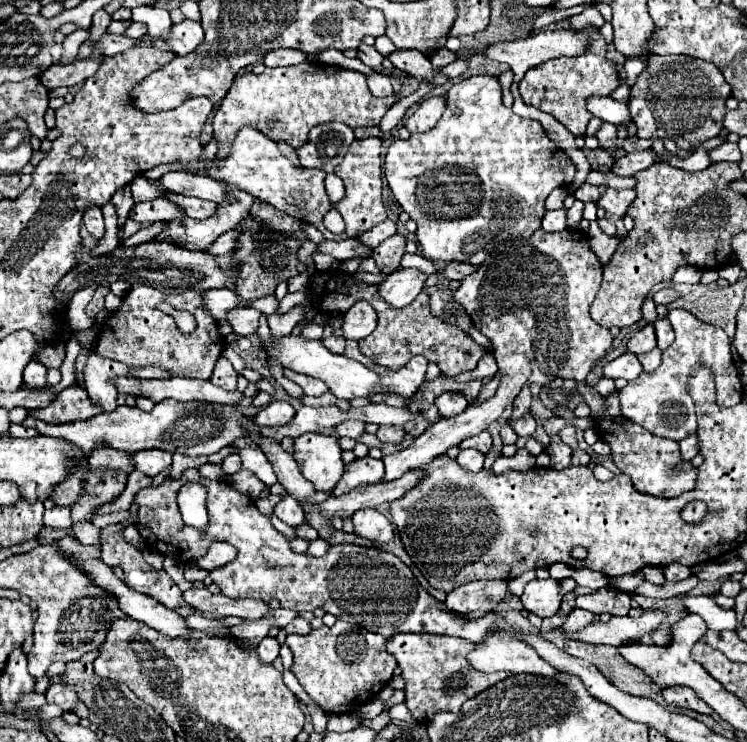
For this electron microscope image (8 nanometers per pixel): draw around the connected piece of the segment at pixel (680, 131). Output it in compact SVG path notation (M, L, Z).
M649 56L645 70L639 74L635 86L631 88L631 100L629 100L629 110L633 116L633 122L637 124L637 138L675 138L675 136L683 136L687 140L691 140L691 144L695 146L697 142L705 142L709 138L715 138L721 132L721 118L725 114L725 100L731 96L731 86L725 82L723 74L709 62L697 60L697 58L689 58L689 56Z

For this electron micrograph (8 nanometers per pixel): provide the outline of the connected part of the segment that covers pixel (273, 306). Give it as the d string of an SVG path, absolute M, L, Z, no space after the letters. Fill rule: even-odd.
M269 294L269 296L263 296L261 300L251 300L251 302L247 302L247 306L249 308L255 308L255 310L259 310L259 312L263 312L263 314L273 314L273 312L277 312L277 308L279 308L279 300L275 298L275 294Z

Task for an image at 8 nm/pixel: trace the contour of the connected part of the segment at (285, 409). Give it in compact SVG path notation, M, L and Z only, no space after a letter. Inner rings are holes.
M275 400L269 406L261 408L259 414L253 420L259 426L283 426L283 424L287 424L293 418L293 414L295 414L295 408L289 402Z

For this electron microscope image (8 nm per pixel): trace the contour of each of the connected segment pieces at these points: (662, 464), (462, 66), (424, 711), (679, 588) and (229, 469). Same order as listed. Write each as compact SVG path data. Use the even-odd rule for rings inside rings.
M617 390L607 396L607 406L609 406L607 414L603 414L595 420L595 428L601 436L601 440L607 440L607 444L611 446L611 458L617 464L617 468L633 480L633 484L639 492L651 494L651 496L661 496L661 498L673 498L695 486L697 468L693 468L689 462L683 462L679 458L679 442L659 438L659 436L651 434L649 430L641 428L639 424L623 418L619 412Z
M457 58L455 62L451 62L451 64L447 64L447 66L437 68L437 72L441 72L441 74L443 74L443 76L447 76L447 78L457 78L457 76L461 76L465 70L467 70L467 64L465 64L465 60L463 60L463 58Z
M397 634L387 640L387 650L397 658L401 676L405 680L405 704L413 718L421 724L433 720L437 712L457 712L465 700L505 680L509 674L485 674L475 670L467 654L477 644L457 636L421 636L421 634Z
M689 576L687 580L681 580L681 582L665 582L665 584L641 584L635 592L637 594L643 594L643 596L651 596L651 598L671 598L671 596L677 596L677 594L685 594L689 590L695 588L695 584L699 582L697 576Z
M229 454L229 456L221 462L221 468L223 468L223 472L225 472L227 476L231 476L231 474L235 474L235 472L241 468L241 458L239 458L237 454Z

